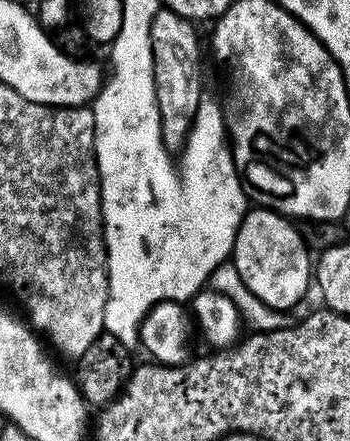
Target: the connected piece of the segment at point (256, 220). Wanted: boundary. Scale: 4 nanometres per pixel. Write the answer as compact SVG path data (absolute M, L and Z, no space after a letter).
M248 209L235 237L235 247L231 250L230 261L235 262L233 270L240 274L249 292L271 310L293 311L294 306L306 296L307 285L310 287L313 282L313 258L307 255L307 246L294 225L298 226L290 217L280 214L277 210Z

